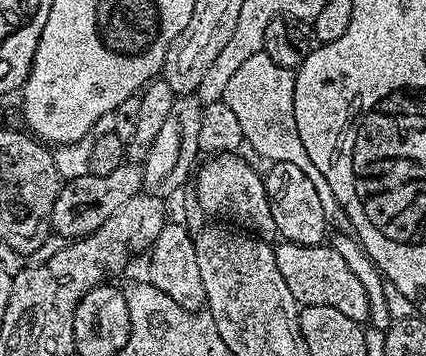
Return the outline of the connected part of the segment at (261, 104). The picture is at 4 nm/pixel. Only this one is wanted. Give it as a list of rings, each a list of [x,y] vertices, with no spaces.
[[[258,52],[253,54],[229,78],[229,86],[225,86],[222,101],[227,103],[241,126],[241,134],[246,147],[251,147],[267,162],[280,164],[289,158],[287,144],[293,145],[293,159],[300,170],[305,170],[312,178],[318,177],[317,166],[309,158],[305,146],[297,139],[297,118],[293,114],[293,90],[295,89],[295,72],[285,66],[277,66],[269,54]]]

